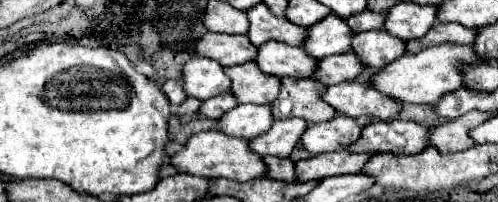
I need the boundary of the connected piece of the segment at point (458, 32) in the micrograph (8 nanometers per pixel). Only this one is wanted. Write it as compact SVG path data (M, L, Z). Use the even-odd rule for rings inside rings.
M436 24L426 36L408 40L406 50L410 54L416 54L424 48L442 44L442 42L456 42L456 44L472 44L476 40L476 30L478 28L464 28L462 24Z

